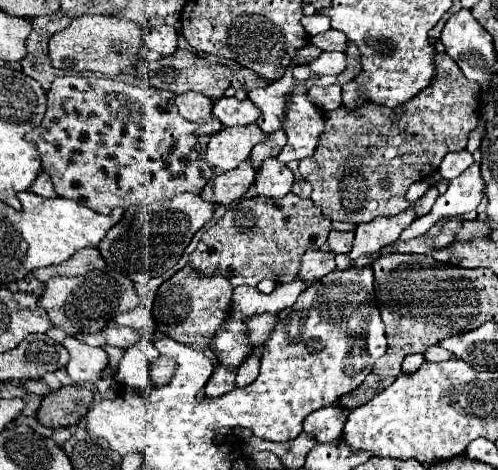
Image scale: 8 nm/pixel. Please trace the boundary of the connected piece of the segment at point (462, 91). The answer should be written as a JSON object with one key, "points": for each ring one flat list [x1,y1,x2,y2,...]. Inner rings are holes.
{"points":[[437,52,435,68,437,68,437,78,429,84,429,88,425,88,413,100,397,108,365,104,357,110,347,110,341,106,333,112,327,112,325,132,321,134,315,154,299,162,301,176,313,186,311,198,323,210,325,218,339,220,339,222,351,222,351,224,365,224,377,216,397,216,409,208,417,208,417,218,425,216,431,210,437,196,429,196,431,192,427,192,425,198,417,202,407,202,405,200,407,188,413,182,425,180,433,172,437,172,445,154,465,150,467,136,477,126,477,120,479,120,477,112,479,112,479,96,481,96,479,86,467,80,461,68,447,54],[383,178,391,182,391,188,379,186,379,180]]}

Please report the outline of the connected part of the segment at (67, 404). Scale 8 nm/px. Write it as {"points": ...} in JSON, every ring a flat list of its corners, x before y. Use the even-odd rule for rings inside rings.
{"points":[[63,386,45,396,37,420,49,428,77,426,93,404,93,392,85,386]]}

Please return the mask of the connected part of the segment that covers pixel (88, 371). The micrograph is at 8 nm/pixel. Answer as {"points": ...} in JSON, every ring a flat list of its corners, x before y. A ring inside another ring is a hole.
{"points":[[65,338,63,346,71,354,67,372,75,382,93,384,103,376,103,370,107,368,107,354,103,348,93,348,77,338]]}

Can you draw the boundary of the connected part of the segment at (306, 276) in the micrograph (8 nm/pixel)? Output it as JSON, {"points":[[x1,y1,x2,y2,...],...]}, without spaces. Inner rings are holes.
{"points":[[309,250,301,260,299,276,301,280,319,280,321,276,335,270,335,252,329,250]]}

